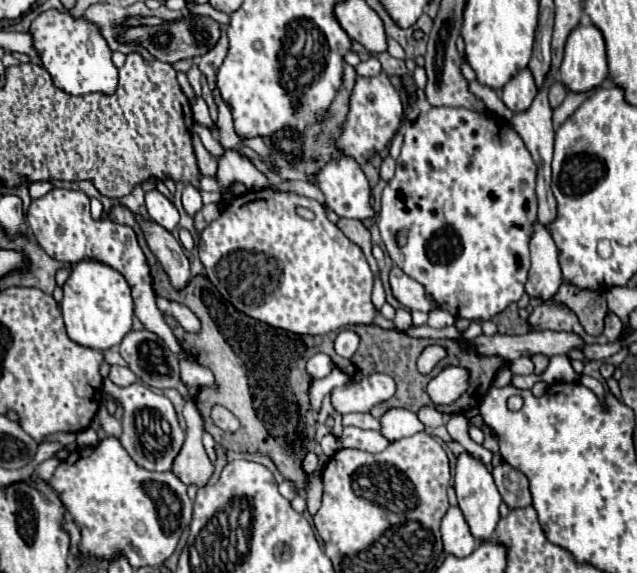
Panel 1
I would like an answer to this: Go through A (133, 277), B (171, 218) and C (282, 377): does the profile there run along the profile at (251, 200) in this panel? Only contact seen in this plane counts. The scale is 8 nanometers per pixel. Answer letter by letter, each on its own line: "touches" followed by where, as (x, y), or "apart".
A: apart
B: apart
C: touches (257, 318)

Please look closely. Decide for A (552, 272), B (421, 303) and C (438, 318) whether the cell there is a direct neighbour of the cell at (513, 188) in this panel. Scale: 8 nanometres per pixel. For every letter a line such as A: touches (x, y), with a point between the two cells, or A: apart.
A: touches (529, 255)
B: touches (419, 283)
C: touches (448, 311)

